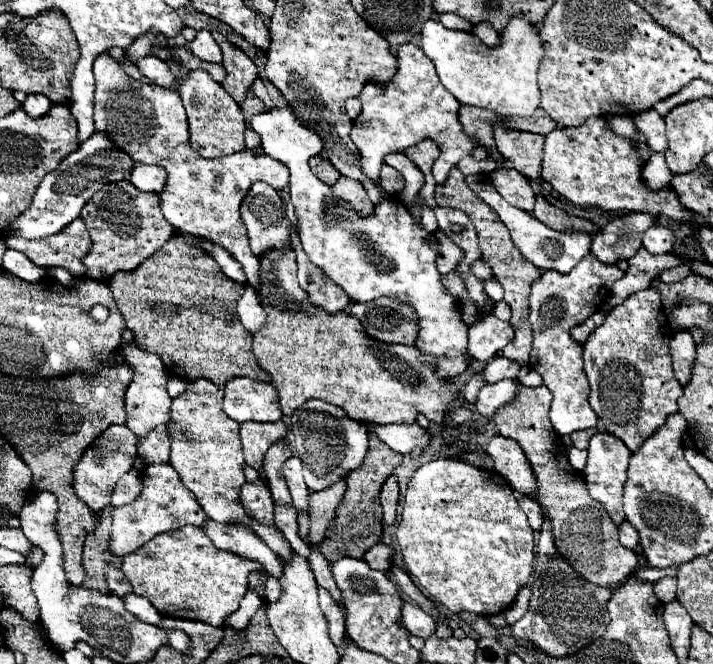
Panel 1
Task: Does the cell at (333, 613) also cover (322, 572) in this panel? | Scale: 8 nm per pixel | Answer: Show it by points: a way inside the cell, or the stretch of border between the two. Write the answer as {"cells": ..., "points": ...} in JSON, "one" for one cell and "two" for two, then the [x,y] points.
{"cells":"two","points":[[318,587],[324,588],[329,592],[331,598],[343,608]]}

